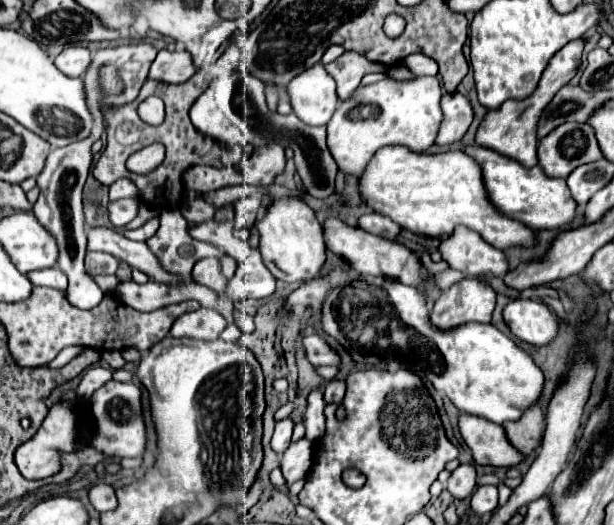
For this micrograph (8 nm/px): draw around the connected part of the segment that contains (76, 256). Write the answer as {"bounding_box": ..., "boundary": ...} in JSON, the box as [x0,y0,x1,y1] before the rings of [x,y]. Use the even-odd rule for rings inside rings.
{"bounding_box":[33,99,105,309],"boundary":[[[89,99],[89,109],[95,117],[93,135],[89,139],[69,143],[67,147],[61,147],[61,149],[55,149],[49,153],[45,167],[37,177],[37,185],[41,187],[41,195],[39,195],[37,203],[33,205],[35,217],[45,225],[47,231],[51,231],[57,237],[57,243],[59,243],[57,267],[63,269],[69,277],[69,289],[65,291],[65,295],[67,295],[69,303],[79,307],[79,309],[93,309],[101,303],[101,299],[105,299],[105,293],[99,289],[95,279],[91,275],[87,275],[85,265],[83,265],[85,247],[87,247],[87,233],[85,233],[85,217],[83,217],[83,207],[81,207],[81,191],[83,191],[85,179],[89,175],[91,159],[93,159],[91,143],[95,139],[99,139],[103,133],[103,121],[101,121],[99,107],[101,107],[101,99]]]}

